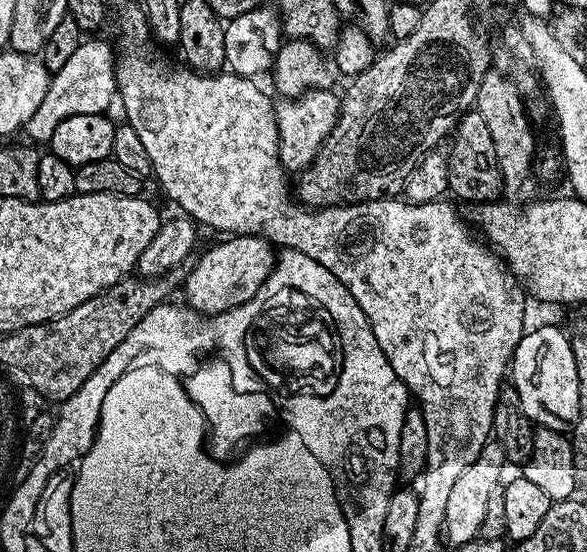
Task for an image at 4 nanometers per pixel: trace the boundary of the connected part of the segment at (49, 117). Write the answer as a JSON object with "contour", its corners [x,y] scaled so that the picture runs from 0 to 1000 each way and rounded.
{"contour":[[[150,69],[138,74],[133,89],[126,91],[118,111],[102,129],[87,136],[78,172],[58,208],[43,225],[41,243],[56,259],[83,259],[92,234],[112,212],[128,207],[179,205],[184,192],[196,183],[198,163],[198,94],[196,89],[170,69]]]}

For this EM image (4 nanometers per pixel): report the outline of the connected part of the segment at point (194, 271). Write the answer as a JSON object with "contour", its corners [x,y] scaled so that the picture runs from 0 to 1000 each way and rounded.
{"contour":[[[390,426],[376,435],[382,437],[365,444],[334,480],[325,480],[320,505],[310,516],[310,529],[320,534],[319,556],[334,560],[349,574],[371,572],[392,558],[421,551],[470,480],[472,451],[448,428]]]}

